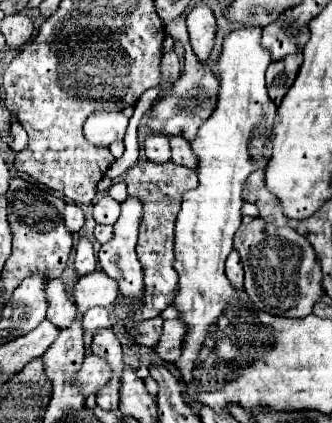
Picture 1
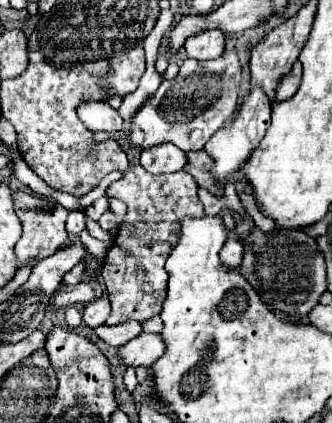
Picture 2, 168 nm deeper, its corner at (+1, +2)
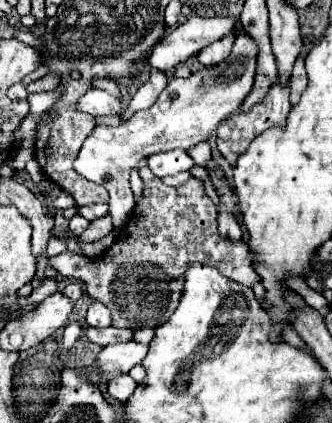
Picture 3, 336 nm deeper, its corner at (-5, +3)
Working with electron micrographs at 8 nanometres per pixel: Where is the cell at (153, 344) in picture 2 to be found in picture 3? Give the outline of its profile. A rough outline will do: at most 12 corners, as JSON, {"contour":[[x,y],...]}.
{"contour":[[136,341],[104,347],[94,371],[114,379],[142,363],[148,345]]}

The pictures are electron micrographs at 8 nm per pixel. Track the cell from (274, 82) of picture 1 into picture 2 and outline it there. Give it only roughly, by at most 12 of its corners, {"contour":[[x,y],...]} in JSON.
{"contour":[[294,62],[290,76],[282,78],[278,100],[290,100],[302,80],[302,64]]}

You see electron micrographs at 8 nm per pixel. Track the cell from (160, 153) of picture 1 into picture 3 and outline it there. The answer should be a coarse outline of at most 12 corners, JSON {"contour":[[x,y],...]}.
{"contour":[[184,149],[150,155],[148,167],[166,177],[192,169]]}

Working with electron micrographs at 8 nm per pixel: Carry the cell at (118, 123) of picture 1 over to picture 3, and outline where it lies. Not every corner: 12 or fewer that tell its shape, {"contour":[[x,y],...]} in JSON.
{"contour":[[102,89],[80,97],[78,109],[100,117],[120,115],[122,103]]}

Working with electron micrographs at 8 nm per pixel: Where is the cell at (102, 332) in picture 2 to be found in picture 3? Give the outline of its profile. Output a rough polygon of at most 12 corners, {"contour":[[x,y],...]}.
{"contour":[[86,327],[86,337],[100,345],[130,341],[132,329]]}

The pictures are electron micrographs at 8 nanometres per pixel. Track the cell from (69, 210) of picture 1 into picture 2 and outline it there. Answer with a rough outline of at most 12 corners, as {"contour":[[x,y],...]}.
{"contour":[[70,212],[66,230],[72,236],[80,236],[86,228],[84,212]]}

